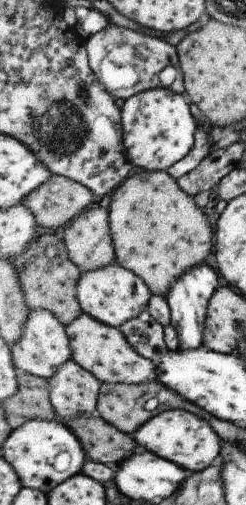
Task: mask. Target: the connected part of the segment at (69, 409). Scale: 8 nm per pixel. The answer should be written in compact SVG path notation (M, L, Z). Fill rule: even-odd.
M68 358L46 380L48 399L58 418L96 415L95 403L101 383Z

